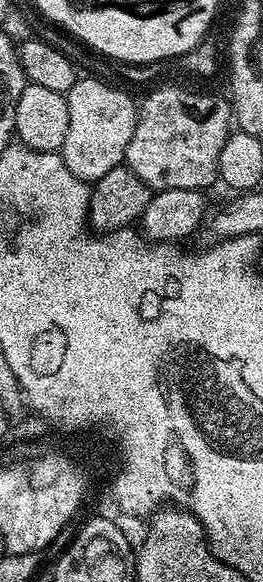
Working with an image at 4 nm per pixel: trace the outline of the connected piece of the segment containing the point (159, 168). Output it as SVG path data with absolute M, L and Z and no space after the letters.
M155 88L147 97L144 98L143 104L138 105L137 115L135 117L135 129L133 130L133 138L127 147L125 157L126 167L130 168L133 174L137 174L137 178L141 178L141 182L148 184L155 192L164 192L165 190L207 190L211 183L216 183L219 175L219 155L221 154L221 146L225 146L228 136L233 131L233 109L226 99L223 100L219 96L210 96L207 92L190 92L187 88Z

